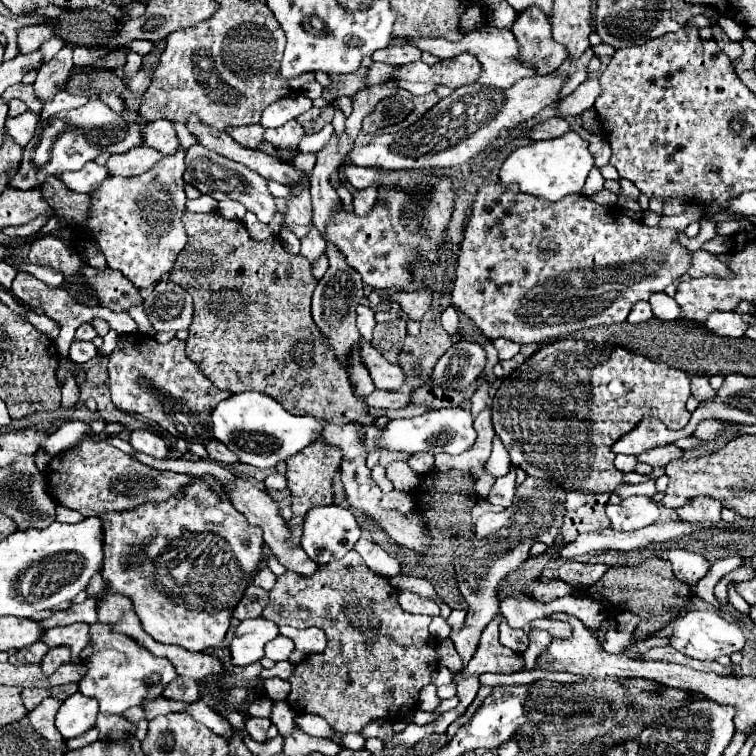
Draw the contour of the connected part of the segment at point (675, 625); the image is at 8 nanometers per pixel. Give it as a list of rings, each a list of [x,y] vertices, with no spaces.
[[[691,610],[687,614],[679,616],[677,620],[673,620],[667,628],[663,628],[661,634],[671,636],[673,648],[677,648],[679,652],[683,652],[691,658],[697,658],[697,660],[717,660],[717,656],[721,656],[721,654],[729,656],[745,646],[745,634],[743,634],[741,626],[735,622],[727,622],[713,610],[703,610],[703,612]]]

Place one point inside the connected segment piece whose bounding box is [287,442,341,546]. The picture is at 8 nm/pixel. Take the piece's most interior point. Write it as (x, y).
(309, 473)

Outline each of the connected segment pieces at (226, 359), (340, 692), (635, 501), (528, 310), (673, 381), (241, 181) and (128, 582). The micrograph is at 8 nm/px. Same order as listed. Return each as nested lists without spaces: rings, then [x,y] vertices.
[[[185,212],[183,226],[187,244],[177,256],[169,280],[183,286],[193,296],[195,314],[189,326],[187,356],[199,364],[213,386],[233,394],[257,390],[281,402],[291,414],[309,414],[335,424],[351,421],[374,424],[376,418],[369,415],[369,406],[353,396],[343,364],[337,362],[333,348],[313,322],[311,296],[317,280],[311,274],[311,262],[301,254],[287,254],[279,240],[255,242],[241,220],[225,220],[219,212]]]
[[[351,550],[345,558],[329,562],[329,566],[317,564],[313,576],[305,578],[293,570],[281,574],[269,592],[269,604],[263,610],[267,620],[283,626],[309,628],[317,626],[327,634],[327,648],[321,654],[307,656],[295,666],[291,682],[291,692],[287,702],[297,714],[319,714],[337,732],[359,732],[369,720],[385,718],[397,720],[397,712],[407,706],[415,708],[419,704],[419,692],[431,682],[431,674],[439,668],[435,644],[431,642],[429,624],[431,616],[415,616],[405,612],[397,602],[397,590],[389,584],[389,578],[375,574],[365,566],[359,552]]]
[[[639,496],[627,498],[619,504],[609,504],[605,512],[611,522],[611,528],[617,532],[639,530],[643,526],[657,522],[659,518],[657,504],[649,498],[639,498]]]
[[[485,182],[473,202],[473,214],[465,226],[465,238],[459,250],[459,258],[457,258],[457,276],[453,282],[453,290],[451,290],[451,304],[463,312],[465,316],[469,316],[487,338],[509,338],[517,344],[529,344],[529,342],[545,342],[545,340],[555,340],[559,336],[565,334],[573,334],[581,328],[593,328],[593,326],[601,326],[601,324],[617,324],[617,322],[625,322],[633,304],[639,300],[649,300],[651,294],[665,290],[665,286],[669,286],[671,282],[679,280],[683,274],[689,272],[689,266],[693,262],[693,252],[687,250],[681,242],[679,242],[679,230],[673,228],[651,228],[639,220],[629,218],[619,206],[599,206],[595,204],[591,198],[583,196],[583,194],[569,194],[557,202],[545,202],[537,196],[529,196],[517,188],[503,188],[499,184],[493,182]]]
[[[567,338],[541,346],[517,370],[513,370],[509,378],[503,378],[493,398],[491,412],[493,428],[503,440],[511,462],[523,468],[529,476],[549,478],[561,484],[565,492],[611,494],[625,484],[625,474],[613,464],[613,442],[633,430],[645,414],[653,414],[671,430],[683,430],[691,418],[685,408],[689,396],[689,374],[683,370],[653,362],[621,346],[597,346],[595,342]]]
[[[195,144],[187,150],[185,166],[187,166],[187,170],[185,170],[183,180],[187,184],[193,184],[201,194],[209,194],[215,200],[237,200],[249,212],[253,212],[263,224],[269,224],[273,220],[273,216],[277,214],[275,198],[267,188],[267,180],[257,176],[247,166],[233,162],[233,160],[227,160],[225,156],[217,156],[217,152],[205,150],[201,144]]]
[[[203,478],[185,486],[183,500],[165,504],[145,504],[133,510],[101,514],[105,530],[105,562],[101,576],[109,582],[109,590],[125,594],[133,602],[143,630],[163,644],[179,644],[191,652],[217,648],[225,638],[231,612],[249,586],[249,576],[257,570],[263,556],[261,528],[249,526],[245,516],[235,510],[229,500],[219,498]]]

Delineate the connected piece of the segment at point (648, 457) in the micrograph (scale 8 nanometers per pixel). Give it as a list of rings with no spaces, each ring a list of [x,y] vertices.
[[[667,444],[667,446],[657,446],[657,448],[651,448],[647,450],[645,454],[639,454],[639,462],[647,462],[651,466],[667,466],[669,460],[673,458],[683,458],[685,450],[675,446],[675,444]]]

